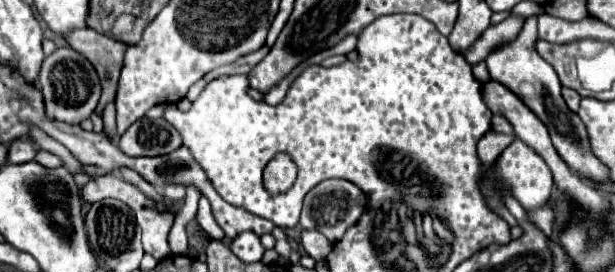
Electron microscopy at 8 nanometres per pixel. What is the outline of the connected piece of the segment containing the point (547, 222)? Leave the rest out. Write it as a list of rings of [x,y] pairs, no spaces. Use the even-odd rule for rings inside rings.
[[[539,208],[535,214],[529,214],[529,220],[533,220],[533,224],[537,224],[537,228],[541,228],[543,232],[547,232],[547,236],[551,236],[551,230],[553,230],[551,208]]]

